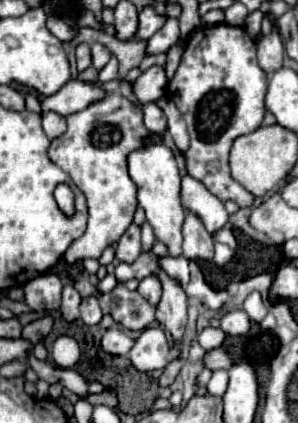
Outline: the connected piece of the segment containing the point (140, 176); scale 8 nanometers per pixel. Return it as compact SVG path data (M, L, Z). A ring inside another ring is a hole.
M152 137L144 139L144 147L136 149L128 155L128 173L130 179L138 187L138 203L146 211L146 221L152 225L156 239L168 245L172 257L182 255L182 223L184 209L178 199L178 165L170 147L162 143L154 143Z

